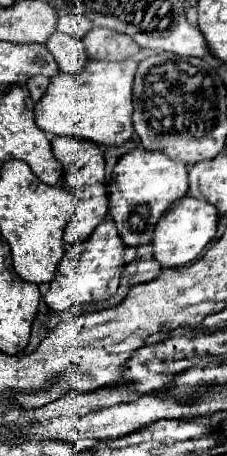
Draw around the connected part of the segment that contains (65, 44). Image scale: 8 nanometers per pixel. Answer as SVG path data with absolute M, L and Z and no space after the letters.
M58 31L52 33L44 45L54 55L60 71L64 73L78 73L84 69L88 61L84 43L66 33L58 33Z

